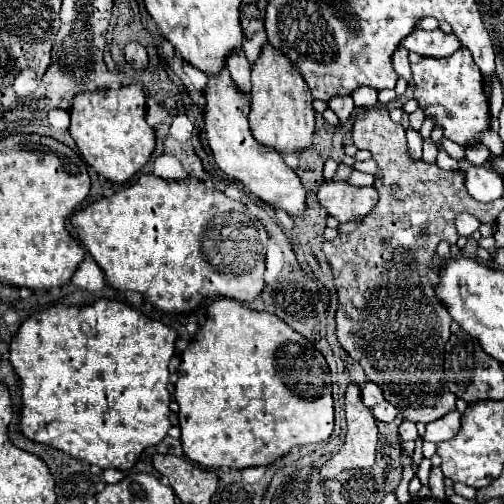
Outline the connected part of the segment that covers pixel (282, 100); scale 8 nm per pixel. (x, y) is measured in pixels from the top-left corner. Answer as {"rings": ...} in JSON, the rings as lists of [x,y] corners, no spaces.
{"rings":[[[266,44],[260,58],[252,66],[252,94],[250,94],[250,130],[252,136],[280,154],[298,154],[312,146],[316,130],[316,112],[312,108],[312,94],[302,76],[290,60]]]}

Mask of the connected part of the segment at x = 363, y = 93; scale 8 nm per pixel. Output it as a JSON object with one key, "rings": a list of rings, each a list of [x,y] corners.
{"rings":[[[362,86],[362,88],[358,88],[358,90],[352,92],[352,98],[354,98],[354,104],[356,106],[368,108],[368,106],[374,106],[378,102],[378,92],[374,88]]]}

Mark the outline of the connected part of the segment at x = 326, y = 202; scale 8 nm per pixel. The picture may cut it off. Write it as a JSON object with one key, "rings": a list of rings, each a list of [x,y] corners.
{"rings":[[[346,180],[322,182],[318,188],[318,202],[340,222],[366,216],[378,202],[374,186],[354,186]]]}

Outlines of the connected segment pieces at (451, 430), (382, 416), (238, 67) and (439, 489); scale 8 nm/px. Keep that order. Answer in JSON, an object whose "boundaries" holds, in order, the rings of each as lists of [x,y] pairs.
{"boundaries":[[[[454,410],[454,412],[448,412],[446,416],[426,424],[424,440],[438,444],[438,442],[444,442],[444,440],[450,440],[452,436],[456,436],[458,430],[460,430],[460,414]]],[[[386,400],[380,402],[380,404],[376,404],[372,408],[372,412],[374,412],[376,420],[380,420],[380,422],[392,422],[398,416],[398,410],[390,402],[386,402]]],[[[232,52],[226,60],[226,68],[242,94],[250,94],[250,62],[246,60],[244,52]]],[[[432,466],[430,470],[430,490],[432,490],[432,498],[444,500],[444,476],[440,466]]]]}

